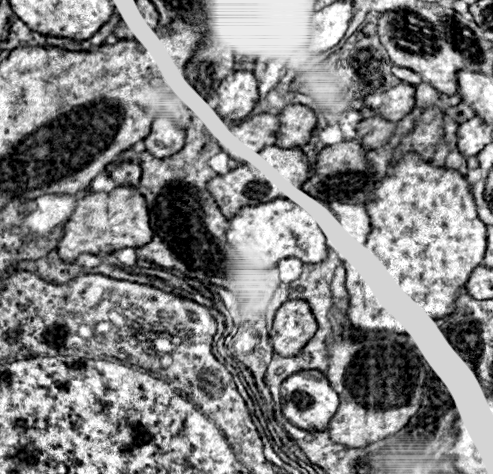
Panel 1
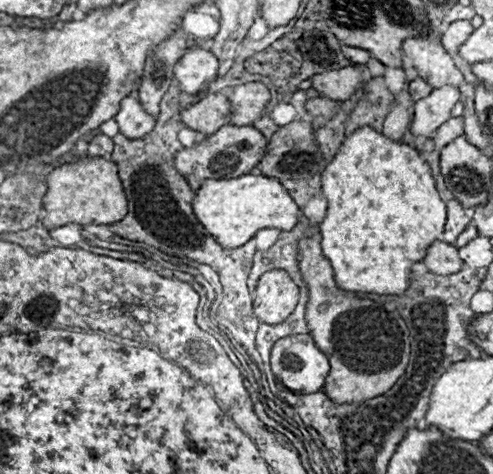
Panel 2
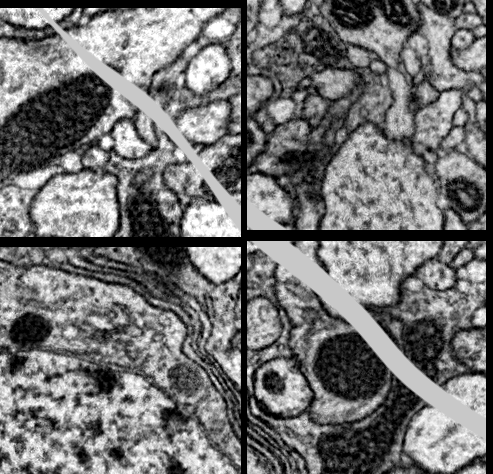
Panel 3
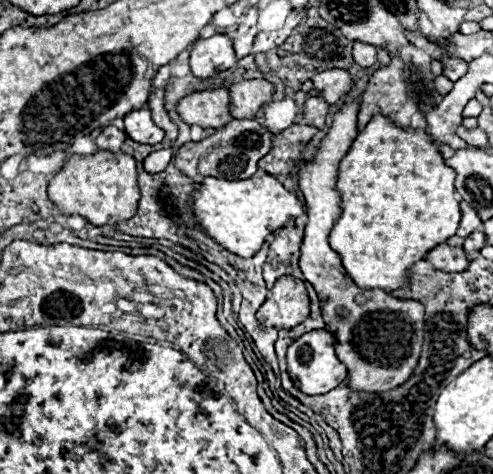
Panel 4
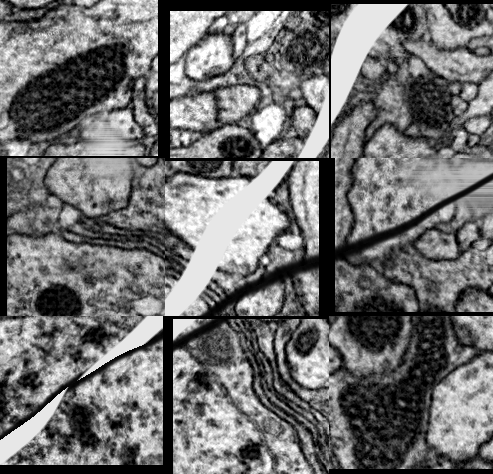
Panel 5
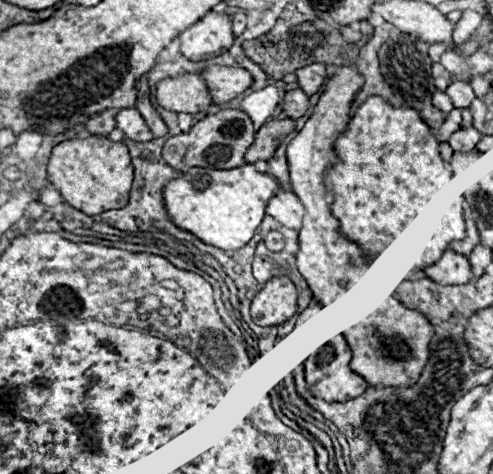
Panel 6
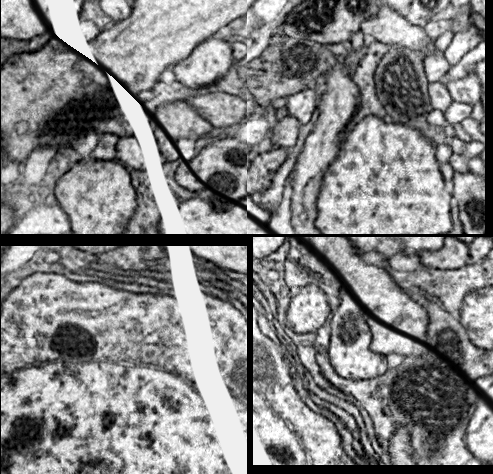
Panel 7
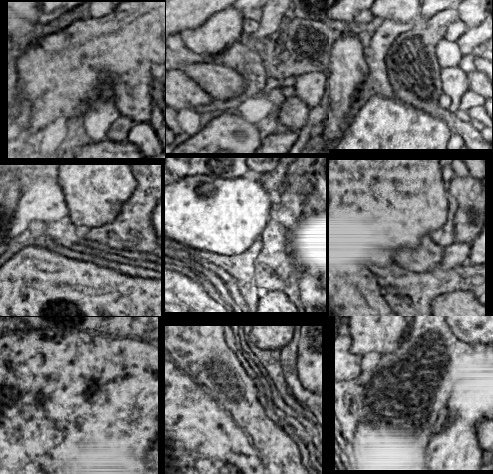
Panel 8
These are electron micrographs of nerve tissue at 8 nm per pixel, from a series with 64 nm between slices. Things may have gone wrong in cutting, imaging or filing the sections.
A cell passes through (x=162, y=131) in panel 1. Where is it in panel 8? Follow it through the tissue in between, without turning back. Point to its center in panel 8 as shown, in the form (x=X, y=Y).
(x=143, y=135)

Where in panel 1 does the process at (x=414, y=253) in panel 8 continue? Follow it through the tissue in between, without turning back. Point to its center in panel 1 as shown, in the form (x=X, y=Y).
(x=483, y=283)

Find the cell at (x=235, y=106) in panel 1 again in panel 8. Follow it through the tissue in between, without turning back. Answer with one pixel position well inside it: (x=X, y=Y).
(x=220, y=32)

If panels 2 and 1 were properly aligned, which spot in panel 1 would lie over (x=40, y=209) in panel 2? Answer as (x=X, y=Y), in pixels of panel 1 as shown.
(x=57, y=235)

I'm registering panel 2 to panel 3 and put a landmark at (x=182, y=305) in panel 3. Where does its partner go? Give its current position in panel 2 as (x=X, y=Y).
(x=197, y=277)

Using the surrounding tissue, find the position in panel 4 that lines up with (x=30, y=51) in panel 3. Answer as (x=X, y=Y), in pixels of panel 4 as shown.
(x=43, y=37)

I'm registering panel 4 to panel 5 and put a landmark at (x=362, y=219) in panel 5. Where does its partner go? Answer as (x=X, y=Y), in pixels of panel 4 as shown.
(x=355, y=210)

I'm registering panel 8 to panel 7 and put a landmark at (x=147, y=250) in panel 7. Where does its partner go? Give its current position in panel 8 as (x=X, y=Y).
(x=144, y=227)

